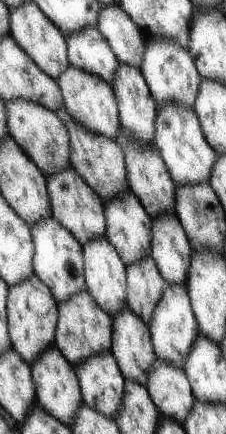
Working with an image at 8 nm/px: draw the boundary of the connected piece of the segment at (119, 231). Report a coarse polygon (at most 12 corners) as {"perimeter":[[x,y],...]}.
{"perimeter":[[132,191],[104,202],[127,265],[152,255],[153,219]]}

